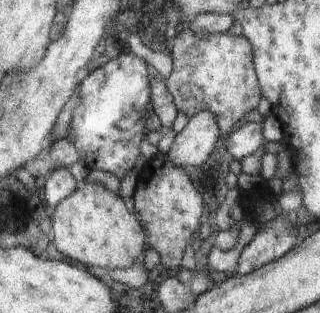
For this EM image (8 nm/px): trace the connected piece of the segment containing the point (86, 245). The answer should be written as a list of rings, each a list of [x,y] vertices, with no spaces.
[[[84,181],[70,197],[55,207],[53,223],[53,241],[57,250],[72,261],[79,261],[82,267],[96,265],[103,270],[128,269],[146,249],[145,229],[126,209],[120,195],[113,195],[104,185]]]

